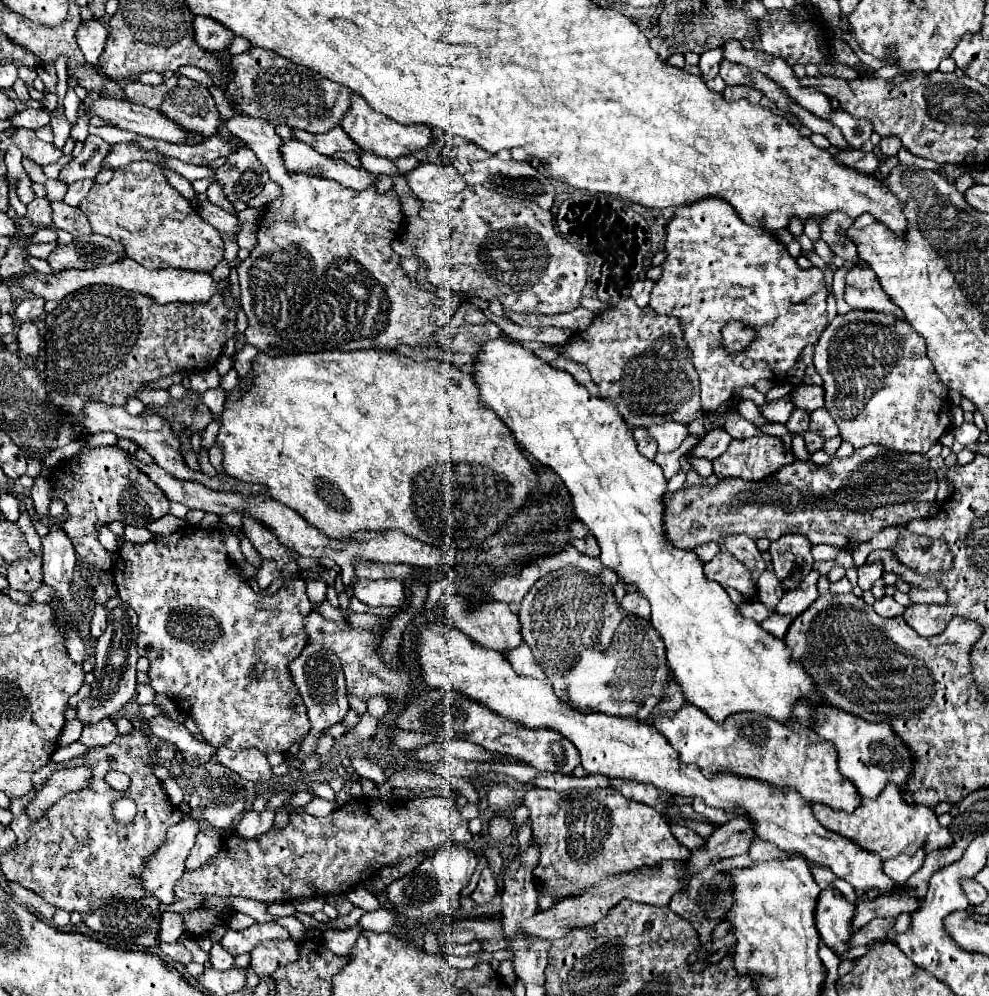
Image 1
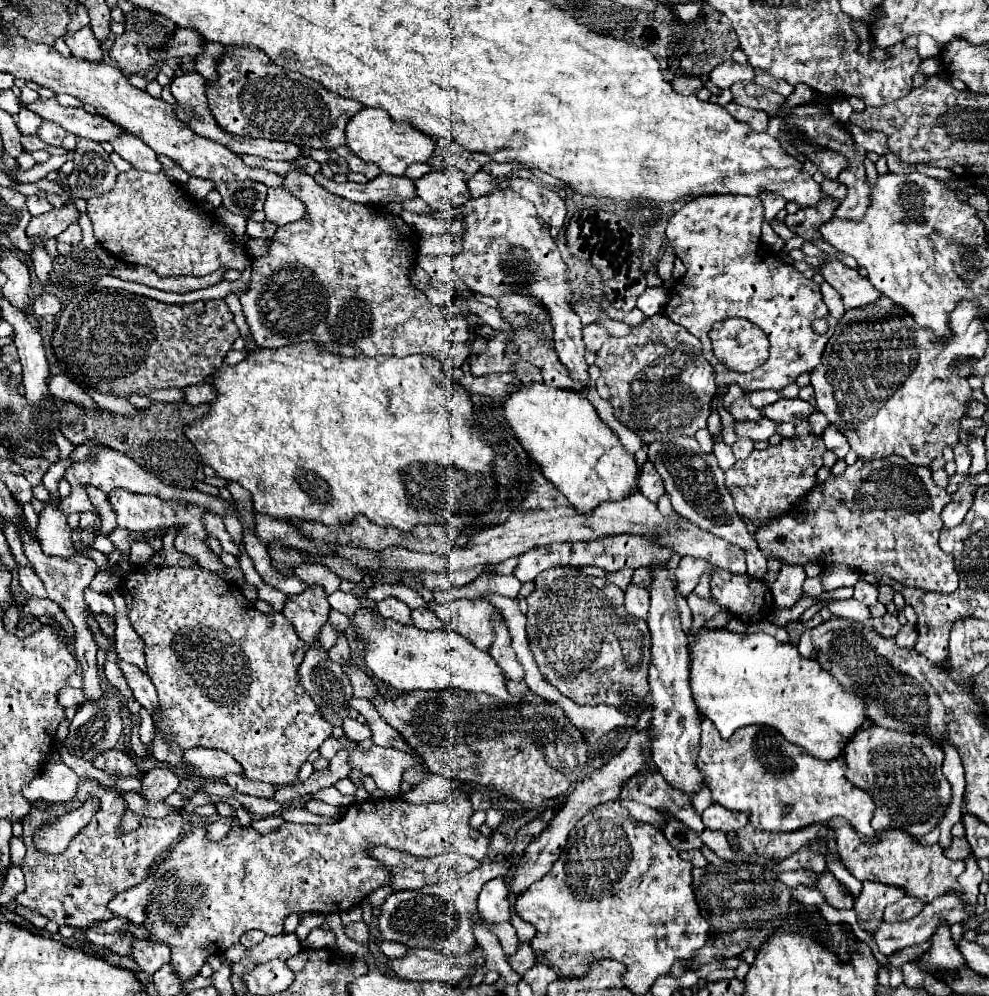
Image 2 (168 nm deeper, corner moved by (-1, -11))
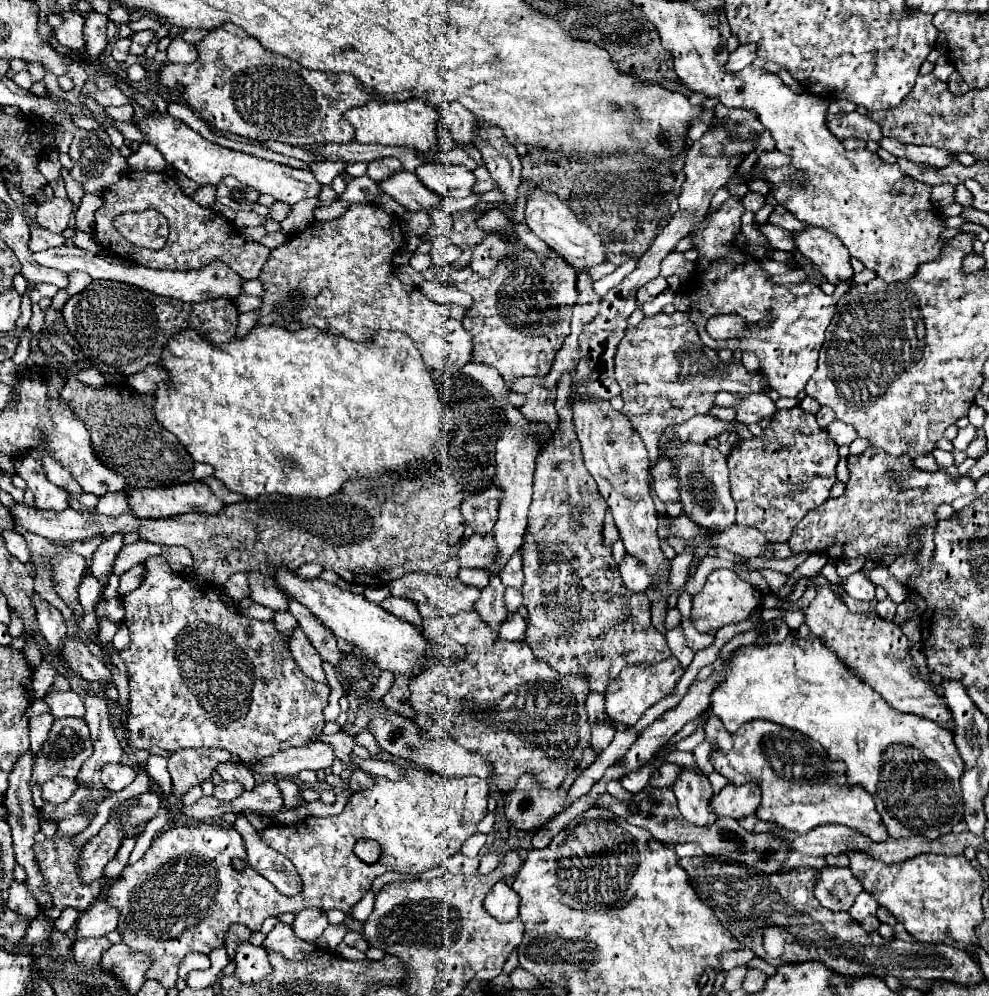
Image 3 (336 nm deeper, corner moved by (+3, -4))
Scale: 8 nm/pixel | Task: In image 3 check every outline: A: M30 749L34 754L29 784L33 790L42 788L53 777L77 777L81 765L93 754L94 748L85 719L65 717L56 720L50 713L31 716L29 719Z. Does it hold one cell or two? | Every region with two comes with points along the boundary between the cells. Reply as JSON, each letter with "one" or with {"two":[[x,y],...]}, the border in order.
{"A":{"two":[[55,719],[46,738],[34,755]]}}

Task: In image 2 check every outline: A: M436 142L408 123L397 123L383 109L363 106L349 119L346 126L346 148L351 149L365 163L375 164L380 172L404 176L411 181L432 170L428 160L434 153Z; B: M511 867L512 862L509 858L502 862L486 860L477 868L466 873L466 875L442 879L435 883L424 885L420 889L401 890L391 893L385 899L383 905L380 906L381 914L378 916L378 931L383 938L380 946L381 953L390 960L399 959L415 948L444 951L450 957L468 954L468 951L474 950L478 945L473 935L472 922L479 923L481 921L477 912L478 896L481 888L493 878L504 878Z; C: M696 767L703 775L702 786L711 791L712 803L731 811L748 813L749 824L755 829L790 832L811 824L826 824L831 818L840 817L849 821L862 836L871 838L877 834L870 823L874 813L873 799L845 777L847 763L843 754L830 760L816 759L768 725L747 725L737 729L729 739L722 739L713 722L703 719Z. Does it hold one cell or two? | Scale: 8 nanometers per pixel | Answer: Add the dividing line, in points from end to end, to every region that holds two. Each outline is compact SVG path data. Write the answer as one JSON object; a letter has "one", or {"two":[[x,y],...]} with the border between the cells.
{"A":{"two":[[427,162],[411,164],[404,171],[404,175]]},"B":{"two":[[383,940],[401,942],[410,949]]},"C":"one"}

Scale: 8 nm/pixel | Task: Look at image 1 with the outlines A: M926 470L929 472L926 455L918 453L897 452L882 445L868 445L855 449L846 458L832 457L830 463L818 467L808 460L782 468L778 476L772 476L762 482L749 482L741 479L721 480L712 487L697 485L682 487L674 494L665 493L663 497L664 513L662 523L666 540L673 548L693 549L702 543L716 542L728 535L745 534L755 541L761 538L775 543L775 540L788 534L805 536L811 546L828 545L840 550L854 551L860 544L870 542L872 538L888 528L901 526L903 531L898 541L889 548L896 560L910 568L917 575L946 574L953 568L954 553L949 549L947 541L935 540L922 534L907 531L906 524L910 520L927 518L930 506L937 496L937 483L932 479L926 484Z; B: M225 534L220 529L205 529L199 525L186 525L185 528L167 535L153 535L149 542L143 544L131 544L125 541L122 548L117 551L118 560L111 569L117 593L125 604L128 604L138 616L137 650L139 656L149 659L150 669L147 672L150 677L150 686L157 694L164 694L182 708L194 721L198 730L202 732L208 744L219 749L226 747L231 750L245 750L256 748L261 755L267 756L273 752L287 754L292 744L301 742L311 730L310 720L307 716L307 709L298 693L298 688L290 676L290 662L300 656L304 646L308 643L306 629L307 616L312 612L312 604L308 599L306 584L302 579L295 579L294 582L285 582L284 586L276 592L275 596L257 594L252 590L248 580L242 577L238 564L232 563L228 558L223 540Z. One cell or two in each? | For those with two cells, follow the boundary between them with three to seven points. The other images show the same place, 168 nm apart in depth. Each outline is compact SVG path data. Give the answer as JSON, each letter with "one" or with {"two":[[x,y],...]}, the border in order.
{"A":"one","B":"one"}

